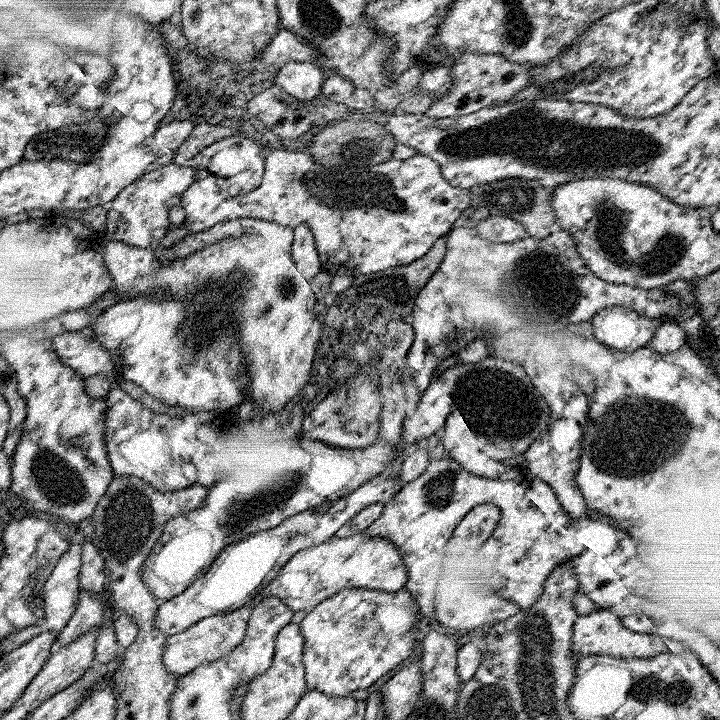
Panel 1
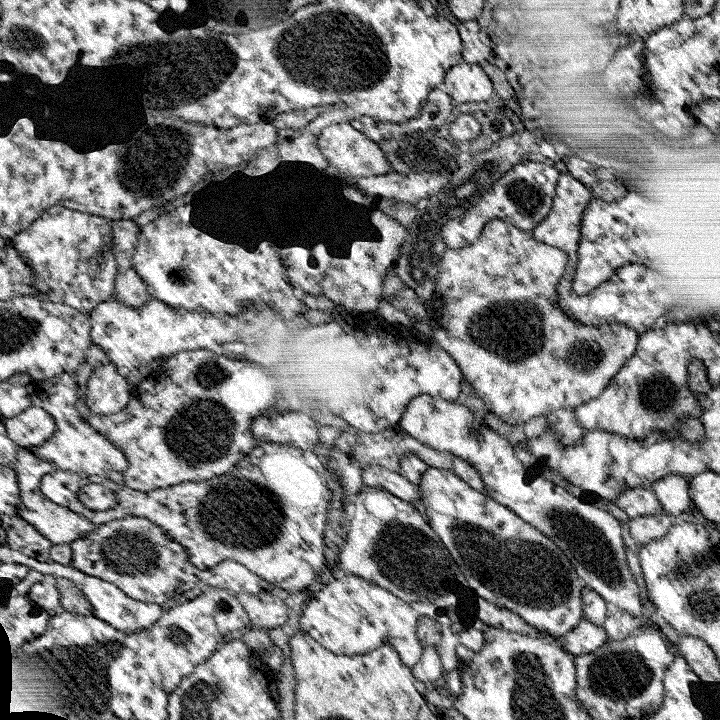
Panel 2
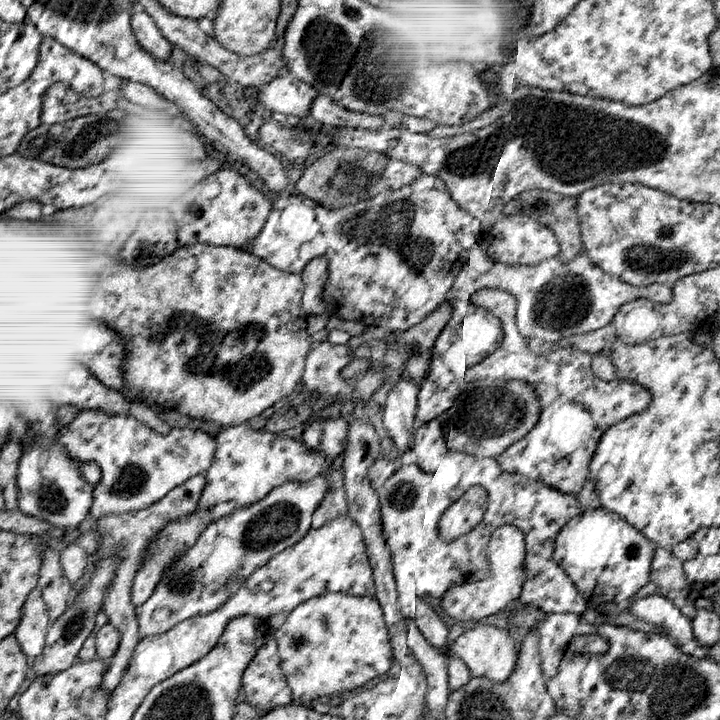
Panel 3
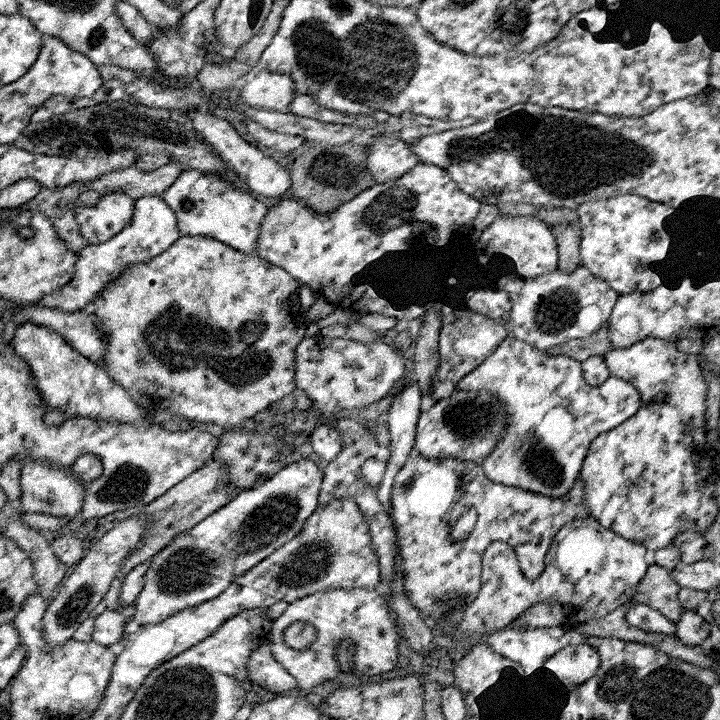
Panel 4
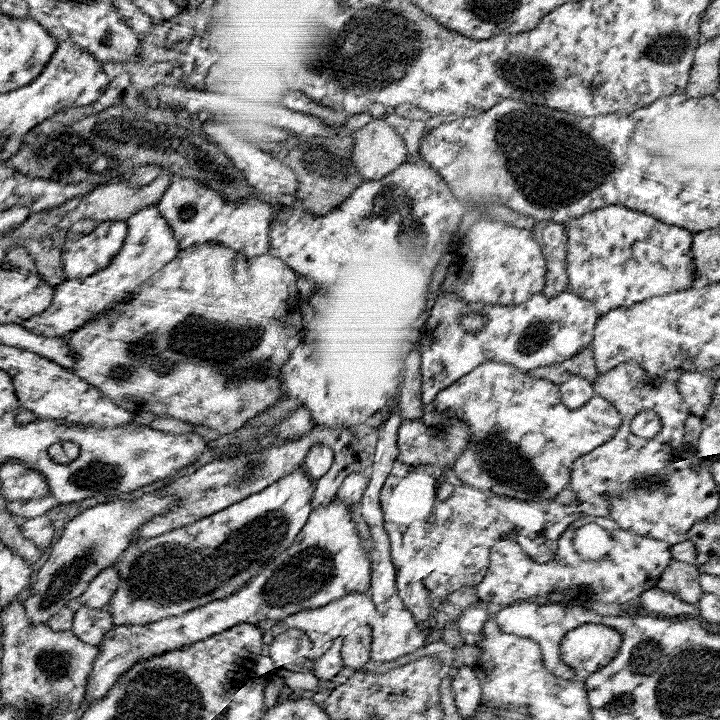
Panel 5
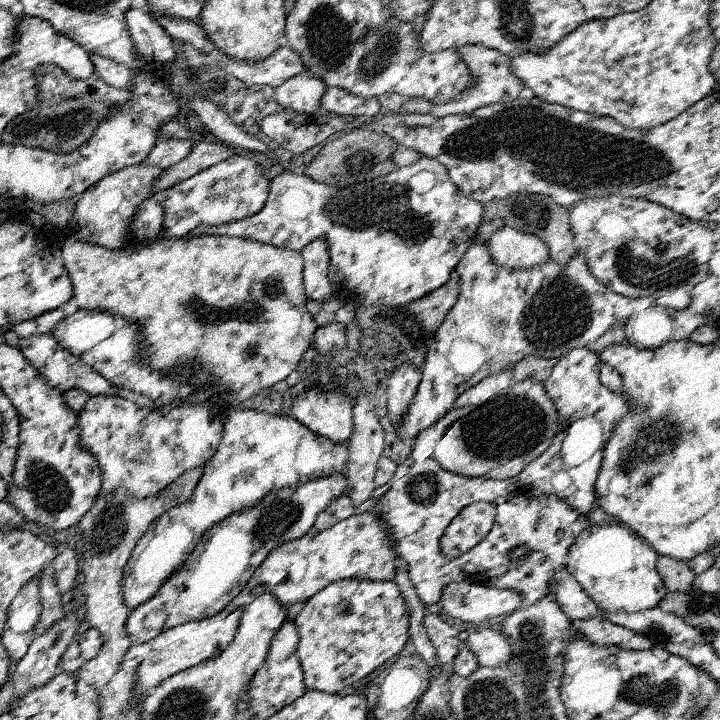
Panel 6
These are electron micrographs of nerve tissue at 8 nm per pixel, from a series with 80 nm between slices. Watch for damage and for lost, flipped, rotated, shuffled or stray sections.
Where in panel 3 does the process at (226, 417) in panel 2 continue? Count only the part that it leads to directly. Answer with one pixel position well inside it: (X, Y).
(577, 407)

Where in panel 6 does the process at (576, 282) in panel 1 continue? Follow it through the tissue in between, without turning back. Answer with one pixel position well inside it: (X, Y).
(500, 316)

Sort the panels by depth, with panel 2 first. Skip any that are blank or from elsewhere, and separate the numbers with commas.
2, 5, 4, 3, 6, 1

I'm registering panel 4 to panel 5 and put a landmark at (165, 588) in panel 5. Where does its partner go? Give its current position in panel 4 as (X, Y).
(181, 585)

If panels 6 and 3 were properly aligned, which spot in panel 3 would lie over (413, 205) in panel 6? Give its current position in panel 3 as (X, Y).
(417, 224)

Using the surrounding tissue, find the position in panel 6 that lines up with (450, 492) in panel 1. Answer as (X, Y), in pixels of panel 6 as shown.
(439, 492)

